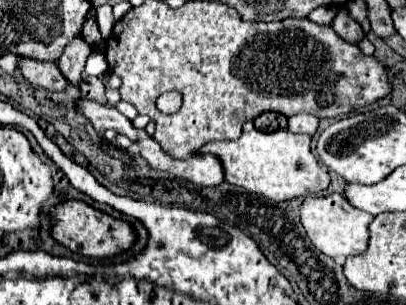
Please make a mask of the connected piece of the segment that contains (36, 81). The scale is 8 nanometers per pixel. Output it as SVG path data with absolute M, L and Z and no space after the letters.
M21 59L19 61L21 75L31 81L37 87L43 87L47 91L63 91L69 83L65 81L63 73L59 71L57 63L49 61L33 61L33 59Z

